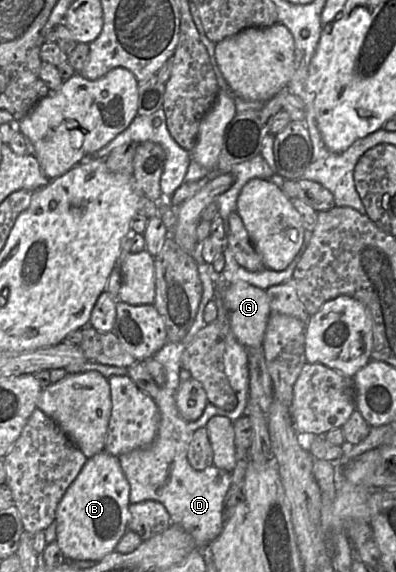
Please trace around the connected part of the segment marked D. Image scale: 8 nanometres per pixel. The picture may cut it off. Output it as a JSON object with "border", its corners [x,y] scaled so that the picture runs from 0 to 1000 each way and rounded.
{"border":[[[525,460],[497,462],[513,497],[513,514],[492,561],[455,598],[422,598],[386,624],[407,635],[419,650],[419,670],[402,678],[389,698],[404,720],[402,748],[386,774],[359,785],[336,787],[301,799],[308,825],[328,850],[328,883],[361,876],[404,878],[429,900],[434,916],[472,928],[495,953],[515,956],[545,942],[563,927],[566,871],[586,844],[586,827],[535,813],[513,823],[492,822],[475,806],[477,778],[497,750],[455,750],[462,741],[444,708],[455,673],[457,624],[503,577],[518,570],[515,540],[540,514],[538,491],[523,477]]]}

